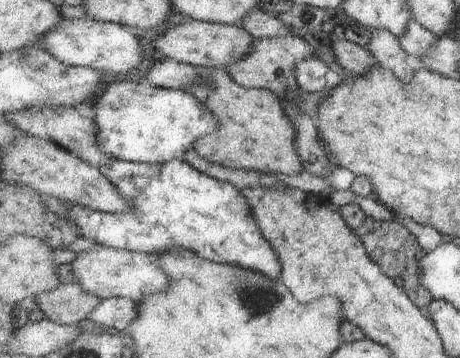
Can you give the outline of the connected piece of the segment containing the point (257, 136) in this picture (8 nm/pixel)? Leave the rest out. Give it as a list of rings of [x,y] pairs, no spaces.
[[[196,67],[196,69],[200,73],[200,79],[193,83],[187,91],[214,113],[220,125],[212,135],[202,136],[202,139],[195,141],[192,146],[193,149],[205,160],[235,170],[259,171],[267,174],[281,173],[284,175],[299,174],[304,170],[301,157],[294,145],[297,136],[294,124],[291,124],[290,118],[287,118],[286,112],[282,108],[283,100],[276,93],[265,89],[245,88],[238,81],[233,80],[233,77],[225,69],[209,67]]]

